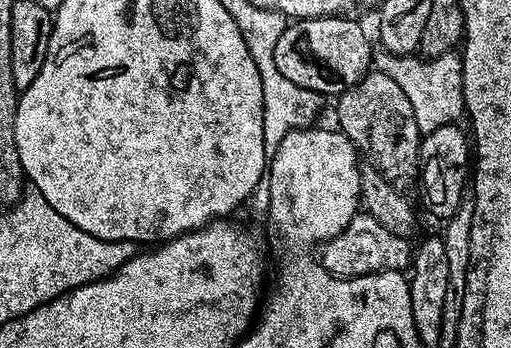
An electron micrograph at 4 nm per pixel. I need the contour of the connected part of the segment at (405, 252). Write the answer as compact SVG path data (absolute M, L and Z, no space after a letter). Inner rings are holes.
M357 214L331 241L328 239L321 248L321 263L325 271L332 276L368 276L374 272L403 272L410 269L413 259L413 244L408 237L389 234L377 218L366 214ZM327 244L327 245L326 245Z

